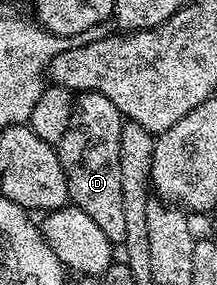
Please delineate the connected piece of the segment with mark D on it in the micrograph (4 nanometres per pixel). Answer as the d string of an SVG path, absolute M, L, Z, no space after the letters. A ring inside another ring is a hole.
M81 92L72 105L72 117L58 151L66 174L68 198L77 208L86 210L98 222L102 234L113 246L123 245L126 238L126 213L122 207L122 166L120 165L120 111L97 92Z

